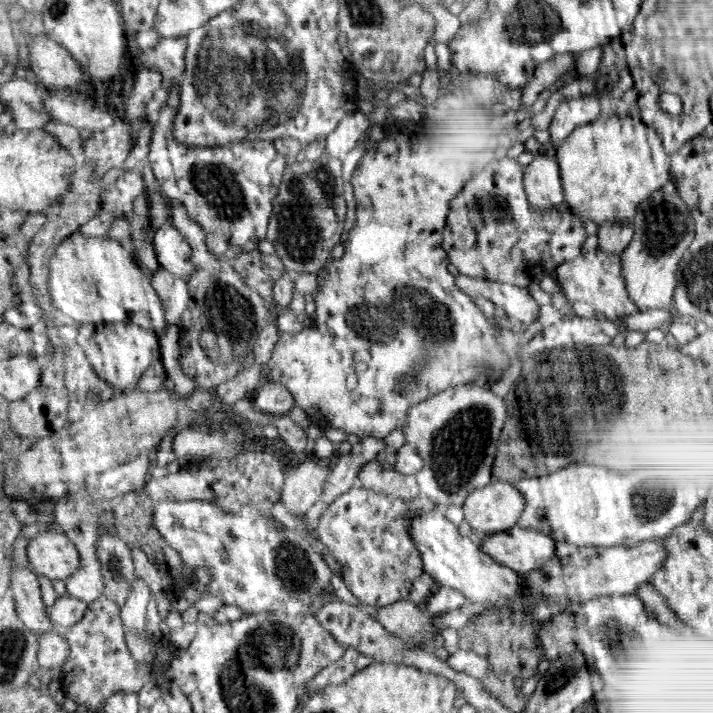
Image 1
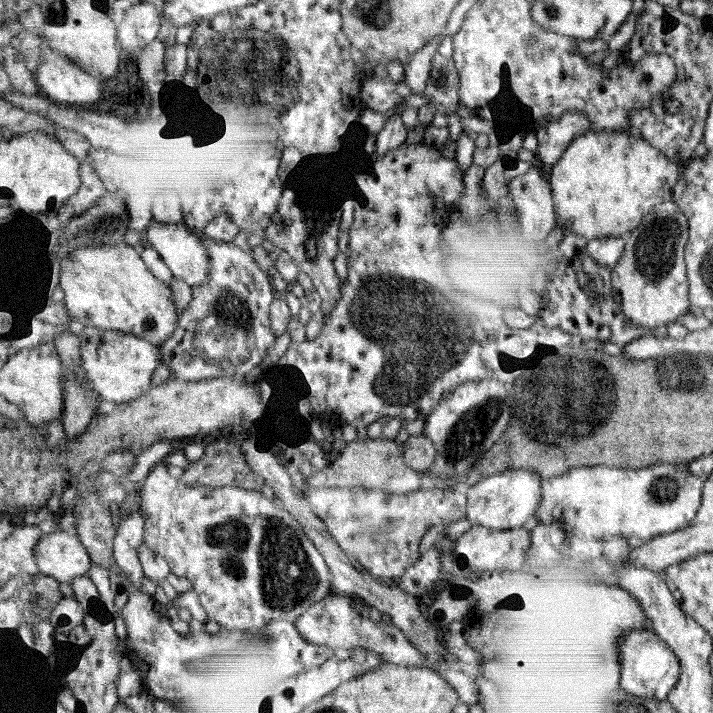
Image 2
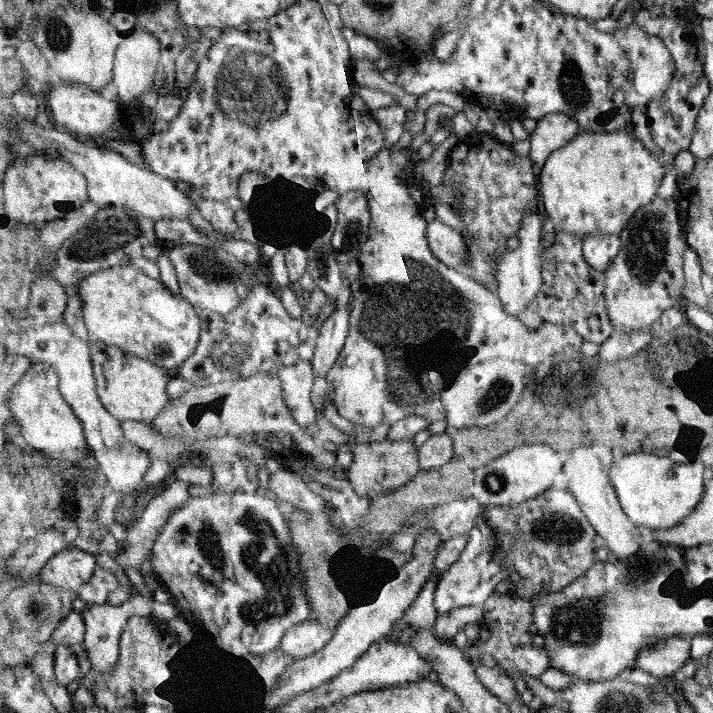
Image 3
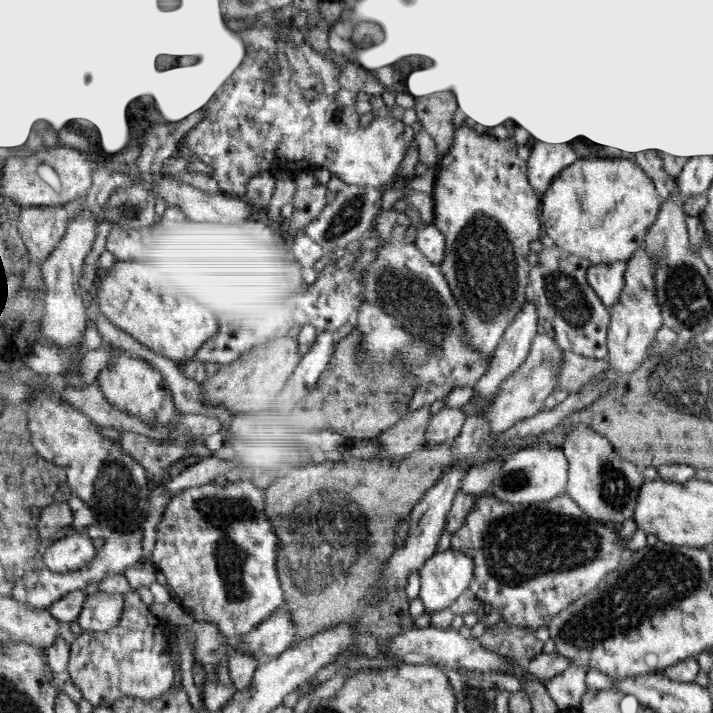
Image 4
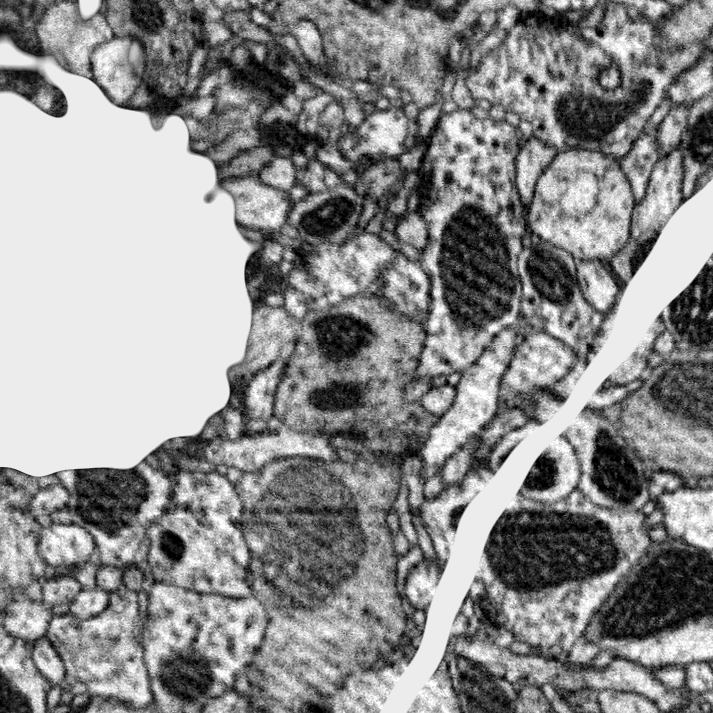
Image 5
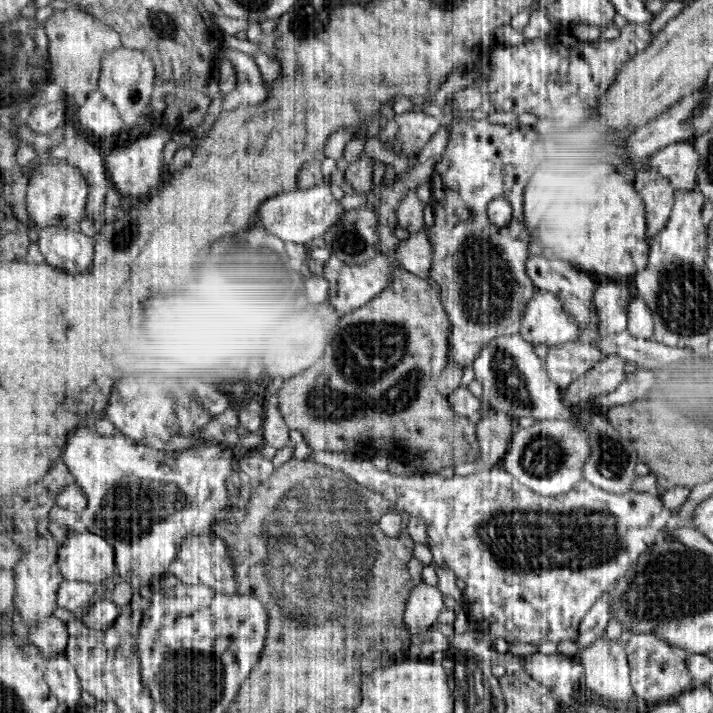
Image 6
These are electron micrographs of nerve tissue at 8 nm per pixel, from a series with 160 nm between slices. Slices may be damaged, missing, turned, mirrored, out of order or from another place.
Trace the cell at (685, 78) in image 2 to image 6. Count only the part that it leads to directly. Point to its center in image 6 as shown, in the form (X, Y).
(658, 192)

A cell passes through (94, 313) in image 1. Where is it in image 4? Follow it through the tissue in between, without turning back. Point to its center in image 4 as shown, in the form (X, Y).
(141, 298)

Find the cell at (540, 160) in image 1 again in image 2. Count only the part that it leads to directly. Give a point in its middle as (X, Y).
(534, 195)

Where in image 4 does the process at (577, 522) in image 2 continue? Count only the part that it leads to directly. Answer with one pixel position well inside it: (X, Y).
(696, 514)

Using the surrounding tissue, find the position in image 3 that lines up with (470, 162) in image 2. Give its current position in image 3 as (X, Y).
(467, 148)

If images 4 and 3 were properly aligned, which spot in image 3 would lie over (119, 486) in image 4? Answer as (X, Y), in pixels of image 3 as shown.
(122, 500)

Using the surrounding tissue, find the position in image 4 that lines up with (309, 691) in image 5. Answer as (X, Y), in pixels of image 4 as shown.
(317, 696)

